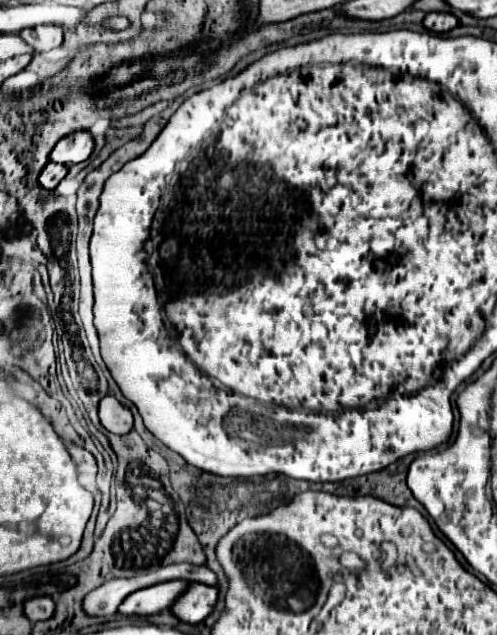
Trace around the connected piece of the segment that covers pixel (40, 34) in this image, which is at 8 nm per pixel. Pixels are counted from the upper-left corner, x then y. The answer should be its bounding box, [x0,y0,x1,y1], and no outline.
[20,25,62,53]

